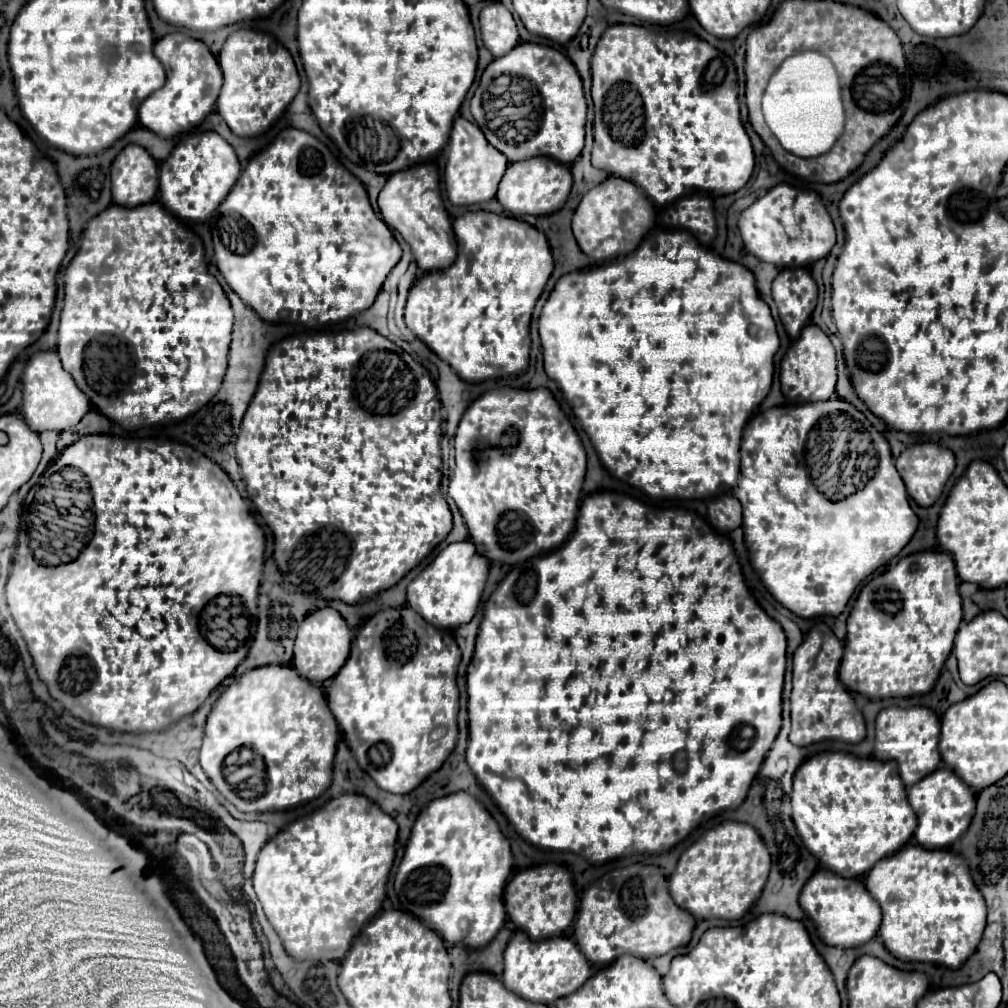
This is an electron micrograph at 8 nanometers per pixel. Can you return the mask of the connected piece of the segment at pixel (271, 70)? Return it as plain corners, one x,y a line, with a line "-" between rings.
236,30
224,42
218,54
224,72
224,86
218,96
218,114
236,136
258,136
284,114
300,90
300,76
290,52
270,34
254,30

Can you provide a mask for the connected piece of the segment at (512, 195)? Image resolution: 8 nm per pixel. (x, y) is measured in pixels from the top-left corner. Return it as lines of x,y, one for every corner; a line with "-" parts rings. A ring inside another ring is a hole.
530,158
524,162
508,164
508,170
498,186
496,200
512,216
524,216
524,214
544,216
560,210
566,204
570,188
572,188
572,174
564,164
552,158

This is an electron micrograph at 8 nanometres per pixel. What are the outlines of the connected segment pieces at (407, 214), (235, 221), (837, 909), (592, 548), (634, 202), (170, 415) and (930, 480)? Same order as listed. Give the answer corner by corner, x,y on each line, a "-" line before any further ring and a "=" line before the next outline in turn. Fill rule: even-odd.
416,164
394,172
378,196
382,220
402,234
410,244
420,270
444,270
456,260
456,236
452,232
450,216
440,196
440,176
434,164
=
296,128
282,130
269,147
256,153
250,159
248,166
242,172
242,176
238,178
238,182
230,190
230,194
226,196
226,200
218,206
218,210
212,216
212,238
214,238
218,270
226,278
226,282
232,286
232,290
242,298
244,304
248,304
266,322
278,320
282,310
290,310
290,312
296,310
298,320
303,324
310,324
311,329
315,331
321,331
321,327
326,322
338,322
338,320
347,319
348,316
352,316
356,312
362,312
362,310
370,308
376,294
380,292
386,276
398,264
398,260
402,256
402,248
396,242
394,234
374,214
374,210
372,210
372,206
368,202
366,188
362,186
362,182
354,174
350,174
342,164
338,164
336,158
332,156
332,152
318,138
314,138
312,134
308,134
304,130
296,130
=
818,870
802,888
800,892
800,906
802,910
814,920
820,938
828,946
840,946
840,948
856,948
866,944
870,938
876,936
880,926
880,906
876,906
876,900
864,890
864,884
860,880
848,880
832,870
=
603,491
586,496
581,502
578,514
578,524
576,524
576,530
574,534
570,536
570,540
560,546
558,550
550,552
550,554
542,554
538,556
536,560
530,560
526,564
520,564
522,568
512,568
508,572
508,576
498,584
498,588
492,592
492,596
488,598
488,602
484,604
484,620
480,624
480,632
478,632
478,638
476,638
476,650
474,650
474,656
472,656
472,662
468,666
468,674
466,674
466,682
468,682
468,716
470,716
470,722
468,722
468,728
470,728
470,736
468,736
468,750
466,750
466,762
468,766
472,768
474,776
478,778
478,782
486,788
486,792
496,800
500,802
500,810
508,816
508,820
516,826
518,834
522,838
526,838
528,842
536,844
536,846
542,846
542,848
552,848
552,850
567,850
570,852
583,854
590,862
605,862
618,856
622,856
632,852
662,852
668,848
668,844
672,842
678,844
682,842
682,838
686,838
690,832
701,824
705,819
706,814
709,816
714,815
718,810
724,810
724,808
738,808
746,794
748,794
748,788
766,756
766,752
770,750
772,742
776,740
776,734
780,732
782,728
782,684
784,684
784,676
786,671
786,636
782,626
770,618
758,604
756,600
752,598
752,594
748,592
746,584
744,584
744,576
742,576
742,570
740,570
740,564
736,560
736,554
734,554
734,548
730,544
730,540
726,536
720,536
716,534
716,530
706,524
702,518
698,518
696,514
688,512
688,510
672,510
672,508
654,508
654,516
652,512
647,514
649,509
633,499
630,496
618,494
613,491
-
658,632
684,632
682,638
678,638
676,634
658,634
-
670,746
684,746
682,750
688,752
688,758
692,758
692,762
688,762
688,770
678,774
672,766
672,756
676,754
674,748
-
578,826
588,826
588,830
584,830
584,836
580,832
=
610,176
602,184
594,186
588,194
584,194
572,218
572,232
576,236
580,250
586,256
590,256
592,260
612,260
634,252
642,242
644,234
648,232
652,220
654,220
654,206
646,198
646,194
630,180
=
148,202
136,208
124,208
118,204
108,206
108,210
100,212
96,218
92,218
82,234
80,250
72,258
72,262
66,268
64,274
64,286
66,286
66,298
64,308
60,316
60,330
58,330
58,348
64,370
68,370
78,384
78,388
90,398
90,402
102,412
106,418
119,424
126,430
142,427
143,425
156,424
164,420
181,421
200,410
200,406
206,406
216,392
220,390
220,384
224,380
226,368
228,368
228,348
230,348
230,332
234,324
234,314
230,308
230,302
218,284
218,280
208,272
208,266
204,262
204,246
198,234
184,228
180,220
168,212
158,202
=
934,442
908,446
896,460
896,470
900,472
908,494
912,496
912,500
918,506
932,506
938,500
938,496
942,494
944,484
950,478
954,466
956,466
956,462
954,462
952,450
948,450
948,448
940,446
940,444
934,444

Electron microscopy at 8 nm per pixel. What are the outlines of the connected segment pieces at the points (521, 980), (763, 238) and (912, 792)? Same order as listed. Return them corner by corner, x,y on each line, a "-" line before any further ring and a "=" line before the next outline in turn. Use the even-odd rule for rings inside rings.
516,932
504,952
502,982
508,990
530,1002
552,1004
554,1000
576,992
590,978
590,962
578,950
578,946
562,936
532,942
526,932
=
778,184
740,214
738,222
748,252
778,268
810,266
824,258
836,244
836,230
828,210
814,190
796,190
=
938,768
908,790
908,802
918,816
918,828
914,832
918,844
924,848
946,848
968,830
976,810
976,792
952,770

